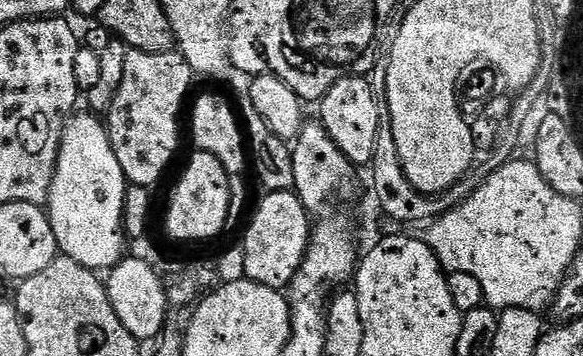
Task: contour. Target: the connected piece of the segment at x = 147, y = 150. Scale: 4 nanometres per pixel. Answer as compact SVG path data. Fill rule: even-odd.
M129 50L126 55L121 63L123 80L119 80L119 92L115 92L111 108L107 111L109 143L115 156L119 156L119 168L123 168L126 183L153 188L177 154L177 121L181 118L181 105L193 86L195 75L180 52Z

